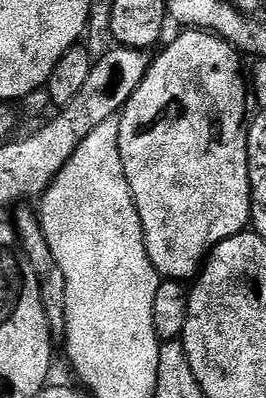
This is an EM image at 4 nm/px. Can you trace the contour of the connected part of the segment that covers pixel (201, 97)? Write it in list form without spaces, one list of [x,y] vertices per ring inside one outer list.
[[[189,29],[183,30],[174,42],[163,51],[159,57],[155,56],[150,63],[150,70],[144,75],[144,79],[140,83],[140,87],[136,87],[136,91],[132,95],[132,99],[128,99],[128,103],[122,108],[118,117],[118,126],[120,127],[120,159],[124,163],[124,175],[128,179],[128,187],[132,191],[132,199],[136,203],[136,211],[140,215],[140,223],[142,224],[142,234],[144,235],[144,243],[148,251],[148,259],[152,259],[152,267],[156,267],[159,278],[169,279],[171,281],[189,282],[201,270],[205,260],[210,256],[210,252],[216,248],[224,239],[232,239],[232,235],[247,232],[250,225],[250,172],[248,171],[248,116],[246,117],[246,101],[248,105],[248,77],[242,73],[242,61],[239,50],[235,49],[229,41],[225,41],[222,37],[209,33],[206,30]]]

